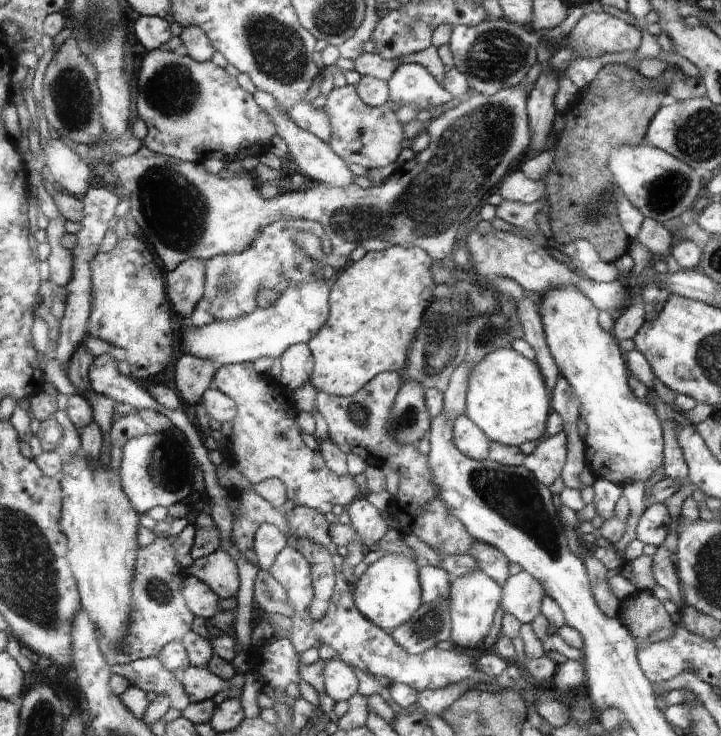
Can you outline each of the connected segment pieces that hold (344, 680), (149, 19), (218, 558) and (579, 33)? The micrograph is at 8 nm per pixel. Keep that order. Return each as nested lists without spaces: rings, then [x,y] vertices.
[[[340,658],[325,661],[323,676],[325,678],[324,692],[335,700],[348,700],[358,690],[358,679],[353,668]]]
[[[141,15],[135,22],[135,34],[148,52],[162,48],[172,38],[172,25],[161,16]]]
[[[224,549],[199,558],[189,570],[207,584],[219,599],[236,596],[239,588],[236,562]]]
[[[591,11],[578,20],[576,26],[569,32],[564,45],[570,44],[578,52],[578,57],[596,57],[624,50],[636,50],[640,46],[640,38],[642,38],[640,30],[625,20],[605,11],[599,13]]]

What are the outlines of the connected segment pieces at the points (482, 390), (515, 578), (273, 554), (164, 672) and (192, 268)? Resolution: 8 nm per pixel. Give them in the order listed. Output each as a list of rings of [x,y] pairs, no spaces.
[[[499,348],[474,368],[470,376],[464,414],[484,432],[490,441],[518,447],[524,442],[540,440],[542,434],[546,432],[546,418],[550,410],[550,400],[544,388],[544,377],[543,370],[538,364],[534,364],[534,360],[530,364],[527,357],[512,352],[512,348]]]
[[[523,571],[508,577],[504,582],[500,604],[504,614],[521,623],[530,624],[541,614],[542,600],[547,596],[543,584],[534,575]]]
[[[262,524],[256,531],[253,547],[256,551],[259,568],[269,571],[275,558],[288,546],[288,538],[274,524]]]
[[[160,657],[134,660],[126,666],[114,666],[112,670],[146,692],[154,691],[158,696],[166,694],[172,707],[178,710],[185,711],[193,702],[183,681],[176,678],[174,671],[166,668]]]
[[[193,257],[178,269],[169,271],[168,292],[177,312],[187,321],[194,316],[206,292],[207,265],[203,258]]]

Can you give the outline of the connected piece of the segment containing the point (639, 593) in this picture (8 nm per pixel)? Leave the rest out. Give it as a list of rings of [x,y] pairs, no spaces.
[[[636,589],[632,596],[621,601],[619,618],[639,646],[648,646],[652,632],[675,626],[666,609],[652,591]]]

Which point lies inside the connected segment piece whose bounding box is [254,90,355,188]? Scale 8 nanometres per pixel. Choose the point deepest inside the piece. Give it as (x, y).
(315, 160)

